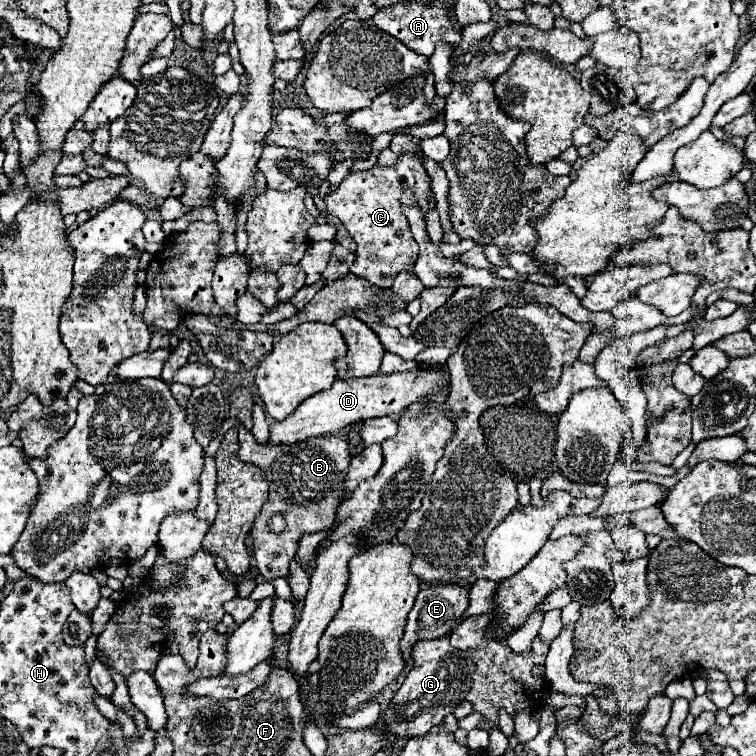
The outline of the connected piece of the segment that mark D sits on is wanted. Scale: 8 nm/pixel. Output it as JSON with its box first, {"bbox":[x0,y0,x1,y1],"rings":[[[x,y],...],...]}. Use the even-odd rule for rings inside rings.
{"bbox":[268,368,450,444],"rings":[[[416,368],[410,372],[394,372],[394,374],[374,374],[352,380],[336,380],[330,390],[320,392],[302,402],[290,418],[272,424],[268,444],[292,444],[304,438],[342,430],[344,426],[350,426],[360,420],[402,414],[406,406],[418,402],[420,398],[432,394],[434,390],[440,390],[440,386],[444,386],[448,380],[450,378],[444,370],[426,370],[426,368]]]}

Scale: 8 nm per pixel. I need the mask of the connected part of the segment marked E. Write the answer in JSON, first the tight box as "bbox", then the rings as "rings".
{"bbox":[402,584,468,658],"rings":[[[430,584],[428,588],[420,590],[414,602],[412,612],[408,614],[406,632],[402,636],[402,650],[406,650],[406,658],[412,658],[412,648],[416,642],[424,638],[438,638],[450,632],[454,622],[462,616],[468,606],[468,588],[458,584]]]}

